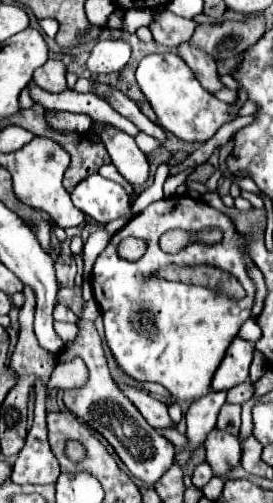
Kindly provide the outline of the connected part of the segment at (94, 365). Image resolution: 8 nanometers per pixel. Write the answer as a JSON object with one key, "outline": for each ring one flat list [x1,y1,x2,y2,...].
{"outline":[[94,299,86,301,82,307,82,313,78,317,78,335,72,341,70,347,64,347,62,353,58,355,58,361,70,361,74,357,84,359,84,363,90,369,90,379,84,387,64,391,64,405,80,419,84,419,86,425,96,429,118,453,118,457,124,461,124,465,130,469,134,477,144,481,148,487,152,487,174,463,176,447,162,437,154,427,146,423,146,419,140,415,140,411,130,403,130,399,124,397,124,393,116,387,108,365,106,365,106,355,102,349,102,339,96,331,96,317,100,315,98,303]]}

